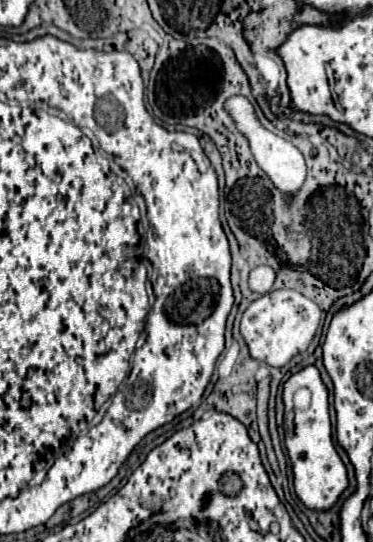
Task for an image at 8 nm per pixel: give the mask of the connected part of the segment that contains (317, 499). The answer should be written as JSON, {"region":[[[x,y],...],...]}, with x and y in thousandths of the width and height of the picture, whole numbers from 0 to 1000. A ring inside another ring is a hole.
{"region":[[[823,675],[807,686],[786,690],[764,712],[759,712],[759,742],[764,756],[786,756],[786,779],[769,786],[764,801],[764,819],[775,830],[775,845],[786,856],[786,878],[791,878],[791,908],[802,923],[834,937],[834,941],[882,941],[903,930],[909,915],[925,908],[936,897],[930,886],[930,867],[925,856],[914,852],[893,808],[887,808],[887,779],[882,779],[882,723],[877,712],[861,701],[861,690],[845,675]],[[802,716],[828,716],[834,720],[834,745],[818,760],[786,753],[786,727]]]}

